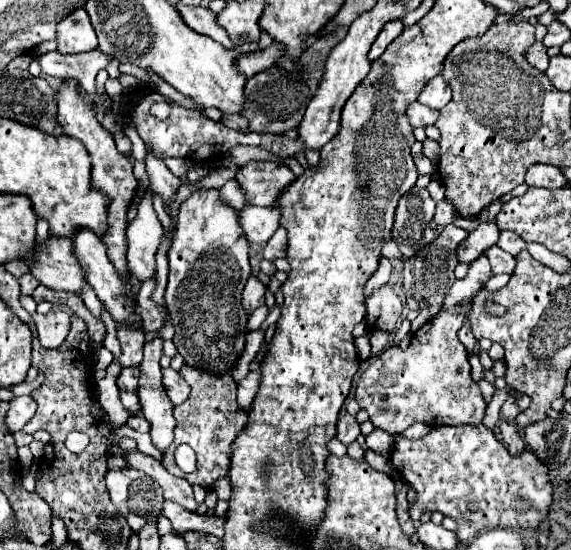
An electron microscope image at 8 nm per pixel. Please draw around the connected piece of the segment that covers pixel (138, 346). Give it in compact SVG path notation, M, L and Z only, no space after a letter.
M132 327L118 329L118 341L122 345L122 355L118 357L122 367L132 367L142 363L142 347L144 347L144 333Z

